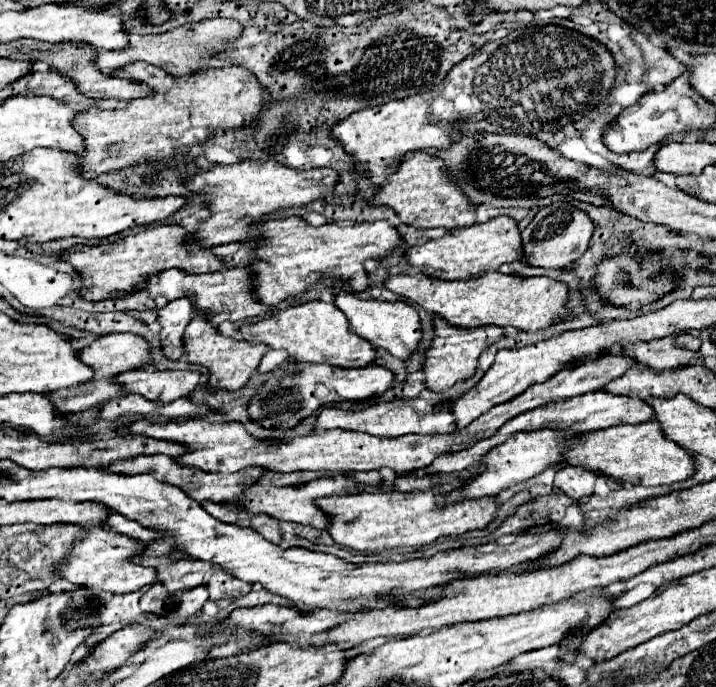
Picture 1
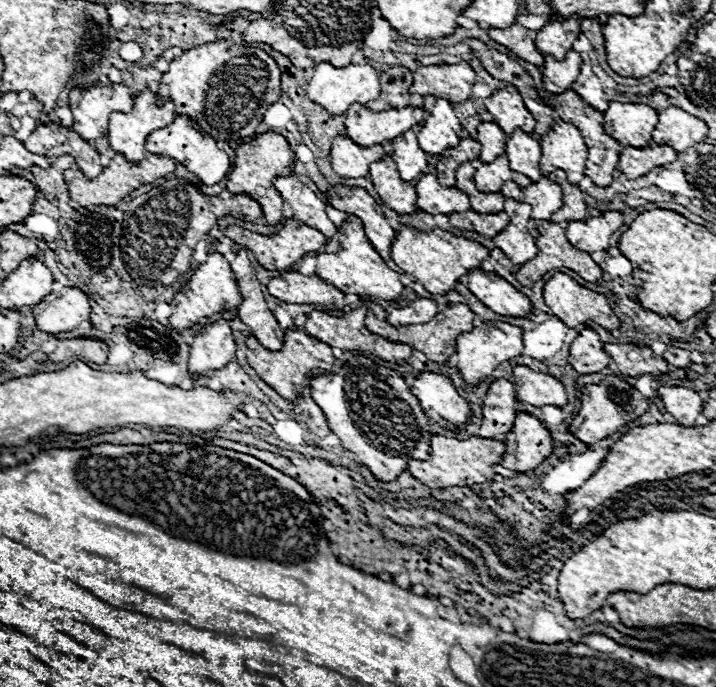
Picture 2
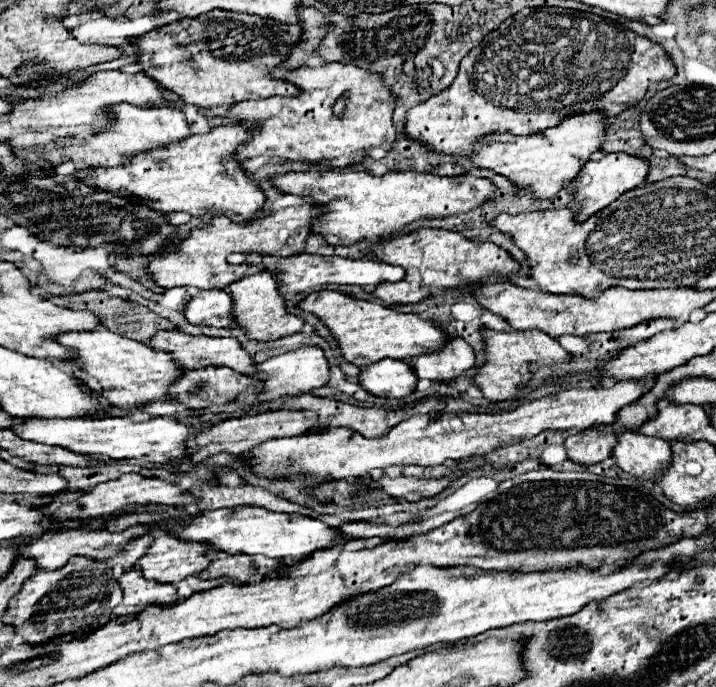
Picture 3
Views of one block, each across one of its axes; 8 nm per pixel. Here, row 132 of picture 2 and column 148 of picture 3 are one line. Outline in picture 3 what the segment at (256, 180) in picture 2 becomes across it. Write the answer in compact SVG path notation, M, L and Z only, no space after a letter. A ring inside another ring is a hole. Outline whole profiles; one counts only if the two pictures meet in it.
M302 204L294 208L282 208L266 218L252 220L248 224L238 224L228 216L212 216L208 224L196 226L176 248L176 252L154 256L146 268L146 274L160 288L176 288L176 286L194 286L194 288L226 288L236 282L240 276L248 274L244 266L232 266L226 262L226 256L232 252L242 254L270 254L270 256L292 256L304 252L306 238L312 234L310 224L320 214L320 208L312 204Z

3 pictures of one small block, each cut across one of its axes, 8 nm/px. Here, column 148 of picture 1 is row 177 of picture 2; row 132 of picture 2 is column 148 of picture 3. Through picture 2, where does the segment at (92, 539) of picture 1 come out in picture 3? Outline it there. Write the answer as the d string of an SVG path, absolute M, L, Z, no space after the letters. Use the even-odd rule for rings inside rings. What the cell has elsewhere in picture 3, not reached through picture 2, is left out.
M156 536L136 568L142 570L146 580L178 584L208 568L204 551L210 548L209 544L180 544L172 536Z

